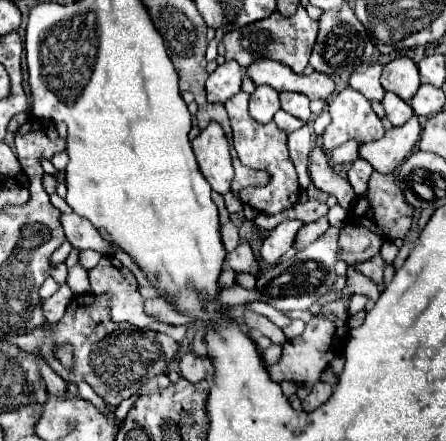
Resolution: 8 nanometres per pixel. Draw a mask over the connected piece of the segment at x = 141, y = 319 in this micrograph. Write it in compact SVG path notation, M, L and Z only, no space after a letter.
M103 256L101 262L89 270L89 282L91 282L91 292L95 294L107 294L111 300L111 318L113 322L127 322L139 330L155 330L155 332L163 332L167 336L171 336L175 342L183 342L185 340L185 334L187 334L187 326L173 326L173 324L165 324L165 322L157 322L155 318L151 318L143 304L143 296L139 294L139 288L137 288L137 282L135 282L135 276L123 268L123 264L117 260L117 258L107 258Z

